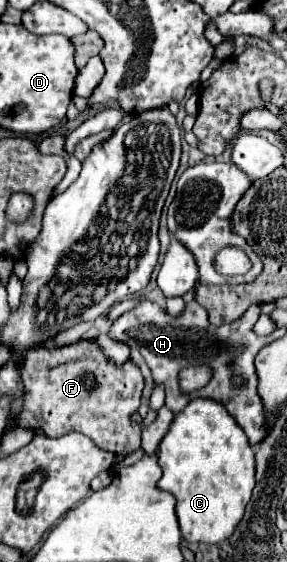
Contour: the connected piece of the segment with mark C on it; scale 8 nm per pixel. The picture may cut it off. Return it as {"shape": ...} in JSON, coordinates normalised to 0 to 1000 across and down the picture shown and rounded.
{"shape":[[[669,710],[648,721],[648,728],[613,738],[606,753],[592,756],[592,767],[564,781],[551,795],[551,820],[571,838],[564,852],[551,856],[551,867],[564,874],[599,877],[620,891],[613,916],[634,956],[662,966],[718,966],[718,970],[753,970],[794,959],[843,927],[857,899],[878,884],[878,870],[892,863],[885,852],[892,817],[857,781],[857,770],[829,760],[829,753],[815,753],[815,746],[774,724],[774,717],[753,717],[739,710]]]}

